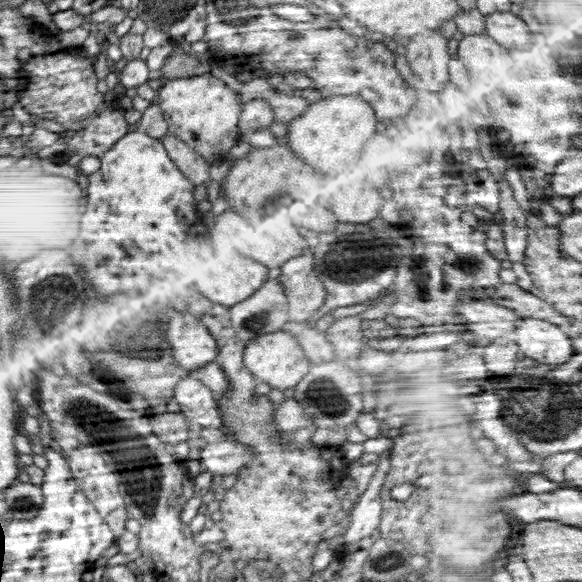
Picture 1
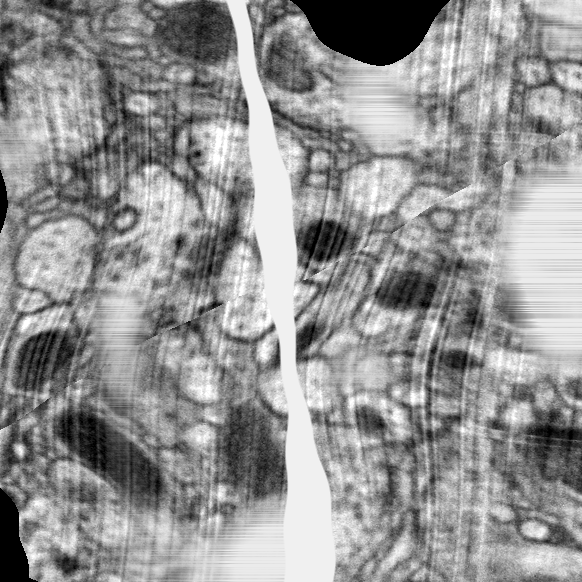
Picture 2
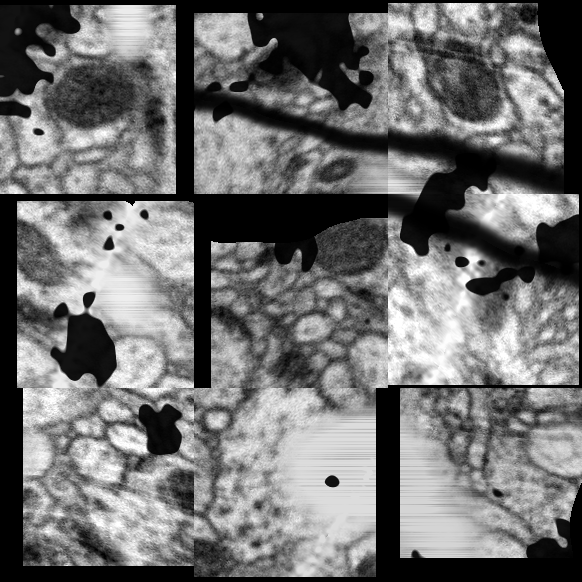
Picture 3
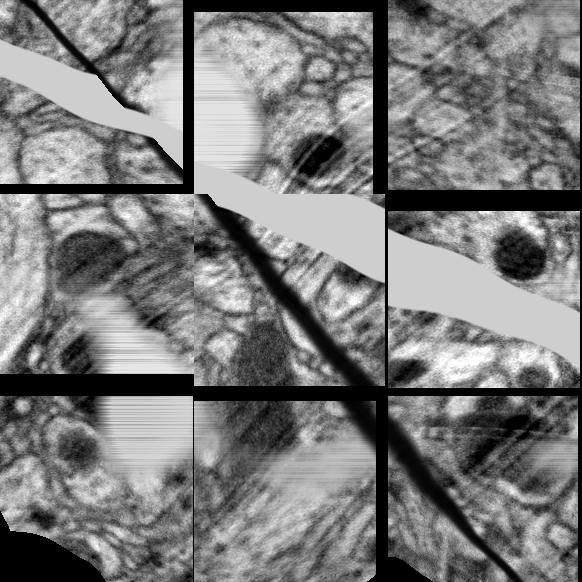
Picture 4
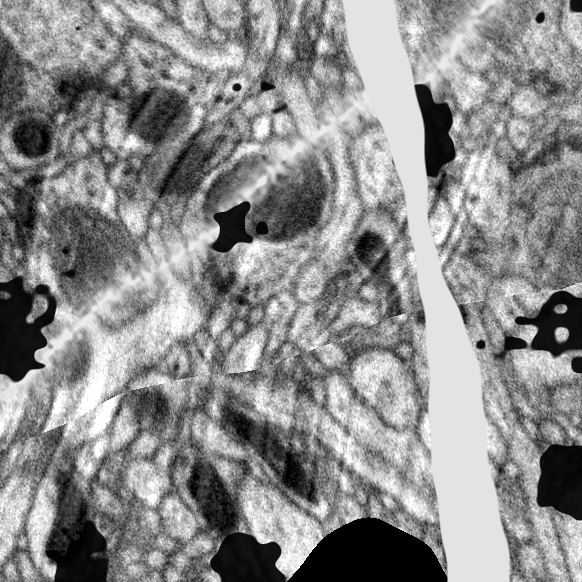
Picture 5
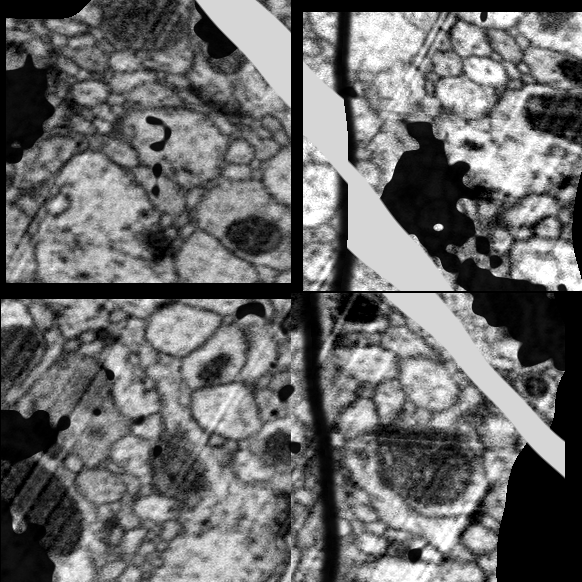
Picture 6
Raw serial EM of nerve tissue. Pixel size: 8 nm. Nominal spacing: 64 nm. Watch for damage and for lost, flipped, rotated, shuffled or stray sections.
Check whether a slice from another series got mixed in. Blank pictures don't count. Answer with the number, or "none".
5

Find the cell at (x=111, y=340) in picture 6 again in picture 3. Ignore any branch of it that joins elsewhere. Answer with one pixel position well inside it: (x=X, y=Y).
(x=540, y=205)

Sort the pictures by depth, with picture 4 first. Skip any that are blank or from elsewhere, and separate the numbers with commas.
4, 2, 6, 1, 3

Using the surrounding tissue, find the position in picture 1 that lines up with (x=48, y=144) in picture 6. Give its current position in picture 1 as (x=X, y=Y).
(x=100, y=126)

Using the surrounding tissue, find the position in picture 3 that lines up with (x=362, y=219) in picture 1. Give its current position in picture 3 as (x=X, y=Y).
(x=94, y=53)

